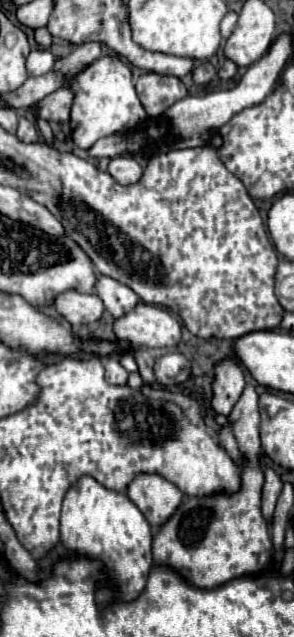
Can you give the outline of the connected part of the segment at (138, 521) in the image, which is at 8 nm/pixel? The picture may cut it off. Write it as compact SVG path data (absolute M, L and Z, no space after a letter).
M82 476L64 496L60 516L60 538L70 552L92 556L104 562L110 580L98 588L98 604L106 606L114 598L134 600L146 586L152 560L152 526L144 514L122 492L108 490L92 476Z

